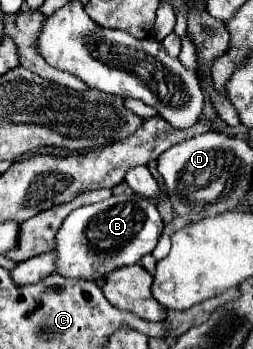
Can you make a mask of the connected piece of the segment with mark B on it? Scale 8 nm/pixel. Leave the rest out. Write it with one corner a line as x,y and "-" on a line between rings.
112,195
106,201
78,207
62,223
56,239
58,273
74,279
92,279
110,271
134,265
142,255
152,253
164,223
152,199
142,195

